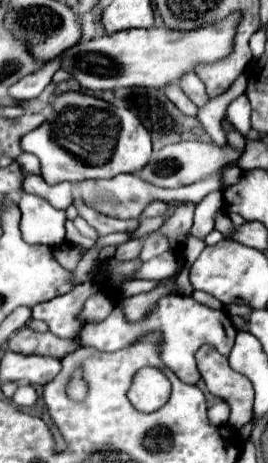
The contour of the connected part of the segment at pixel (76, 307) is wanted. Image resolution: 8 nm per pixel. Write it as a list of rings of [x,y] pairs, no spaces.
[[[92,281],[82,283],[66,295],[54,297],[46,303],[40,303],[40,305],[32,307],[32,319],[44,321],[48,325],[50,333],[54,333],[58,337],[74,339],[82,329],[82,323],[76,317],[82,311],[84,301],[94,291],[96,291],[96,283],[92,283]]]

